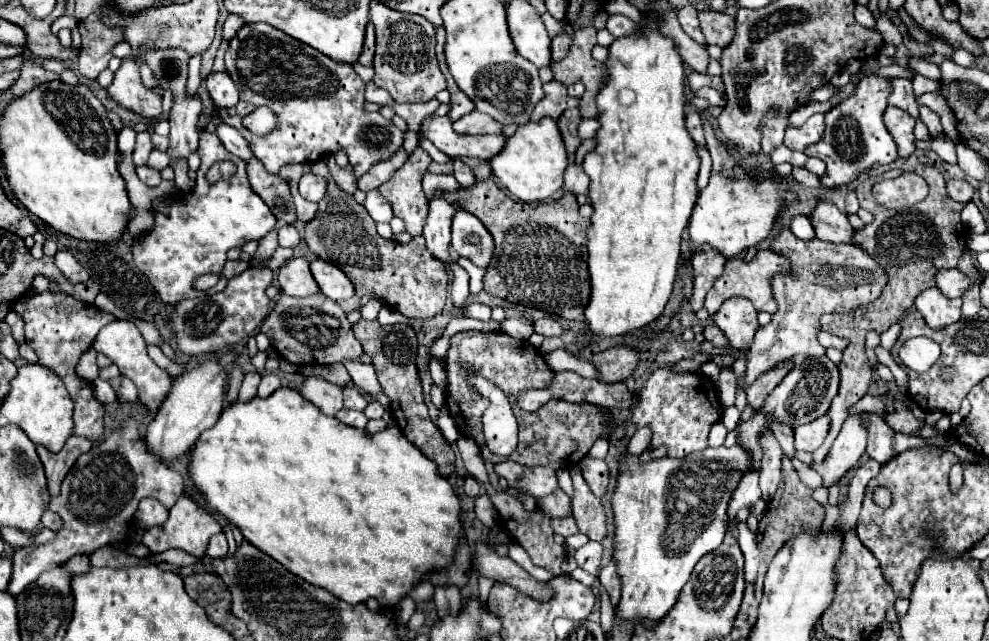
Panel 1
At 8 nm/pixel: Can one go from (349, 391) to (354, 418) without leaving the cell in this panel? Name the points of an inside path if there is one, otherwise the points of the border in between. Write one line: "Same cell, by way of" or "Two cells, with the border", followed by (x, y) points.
Two cells, with the border (343, 407), (352, 410), (364, 411)

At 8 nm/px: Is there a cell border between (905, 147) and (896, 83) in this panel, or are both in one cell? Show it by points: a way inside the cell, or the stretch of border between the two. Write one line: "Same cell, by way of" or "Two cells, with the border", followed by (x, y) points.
Two cells, with the border (889, 105), (905, 110), (905, 113), (910, 114), (910, 116), (913, 116), (915, 119)

